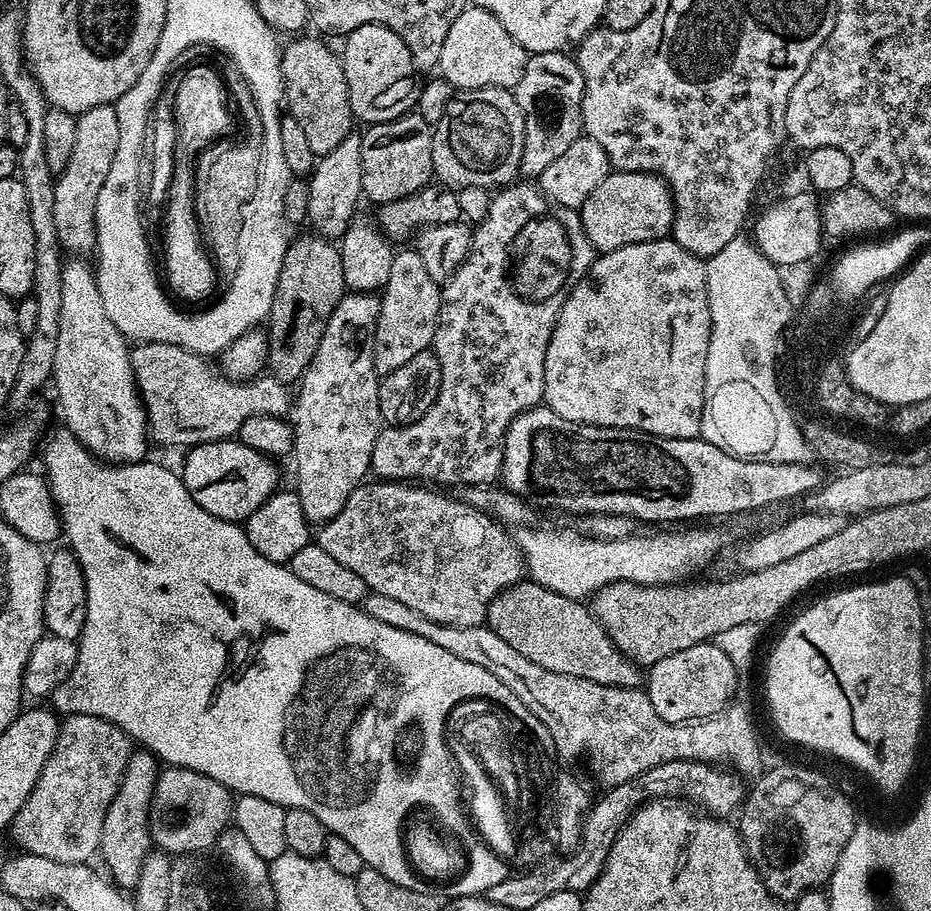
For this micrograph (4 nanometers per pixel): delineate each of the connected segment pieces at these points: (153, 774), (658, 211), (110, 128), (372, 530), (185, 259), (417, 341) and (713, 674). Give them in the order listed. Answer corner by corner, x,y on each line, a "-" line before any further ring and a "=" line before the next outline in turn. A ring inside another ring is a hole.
136,750
129,755
126,770
120,779
118,794
114,794
114,802
110,802
110,810
106,810
106,822
102,822
102,838
100,839
99,859
104,859
107,875
121,889
135,889
138,874
142,874
144,859
150,851
150,833
148,831
148,815
152,805
152,795
156,789
156,780
162,771
161,761
147,750
=
619,170
609,171
598,187
590,193
590,198
582,202
579,208
580,221
584,227
586,238
590,238
593,249
597,253
613,252
622,246
630,246
647,240
662,240
671,233
672,219
676,208
672,204
672,190
667,182
655,172
622,172
=
110,104
102,106
94,106
90,110
79,113
76,116
76,129
74,130
74,150
70,150
70,158
66,162
66,166
54,180
54,225
57,230
57,238
61,249
65,253
71,254
76,258
87,257
87,252
91,253
96,247
96,207
98,206
98,193
102,190
102,186
106,183
106,174
110,171
110,162
114,162
114,153
118,150
118,114
115,107
=
365,482
360,487
355,488
342,510
330,522
326,522
319,529
318,543
330,558
342,562
342,566
347,566
354,570
354,574
362,577
362,582
366,582
369,590
378,594
386,594
386,598
394,598
402,602
405,606
410,606
410,610
416,610
422,618
430,618
430,622
439,624
449,624
450,626
481,626
488,619
488,607
490,602
502,591
509,588
511,584
519,584
525,575
524,557
520,554
520,548
511,535
508,536
503,527
493,520
486,512
479,512
474,506
465,504
463,499
451,500
448,496
443,496
443,491
433,490
428,486
413,486
408,482
=
196,64
184,72
180,85
176,88
176,157
172,185
168,191
166,213
168,221
164,224
164,264
168,267
167,287
177,292
184,300
204,300
213,295
218,277
209,253
202,243
200,224
196,221
197,157
205,149
212,147
228,132
234,120
230,107
230,97
224,88
221,73
208,64
=
414,250
408,252
397,251
392,258
390,266
390,278
384,283
382,295
380,296
380,317
376,323
376,349
374,350
374,366
376,375
383,378
398,366
410,362
414,354
429,351
436,339
436,323
440,317
440,293
441,285
426,270
422,258
=
705,642
686,646
686,650
678,650
678,654
670,654
651,665
646,672
646,691
650,706
654,706
654,714
658,714
658,718
662,718
667,724
686,724
693,720
708,720
729,707
733,699
731,696
736,692
736,677
737,668
723,650
715,642

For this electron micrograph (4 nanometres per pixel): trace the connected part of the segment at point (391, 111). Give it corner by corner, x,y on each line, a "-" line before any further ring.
367,24
347,33
345,40
342,63
353,117
359,123
361,120
361,125
371,126
413,111
422,84
419,79
416,81
418,69
404,39
386,26

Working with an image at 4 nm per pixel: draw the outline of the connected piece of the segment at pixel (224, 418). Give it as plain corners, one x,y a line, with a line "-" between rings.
140,342
131,353
136,388
148,416
148,431
155,443
157,440
168,448
187,450
198,444
233,439
242,422
252,416
284,418
289,415
289,389
270,374
261,374
251,380
231,380
211,359
173,344

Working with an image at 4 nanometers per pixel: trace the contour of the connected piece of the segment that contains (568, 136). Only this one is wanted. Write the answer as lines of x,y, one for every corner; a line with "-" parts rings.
567,51
533,52
529,55
528,65
522,78
514,89
518,106
522,106
522,118
526,122
526,142
522,148
520,176
538,178
550,162
554,162
582,134
582,98
584,97
584,79
582,70

